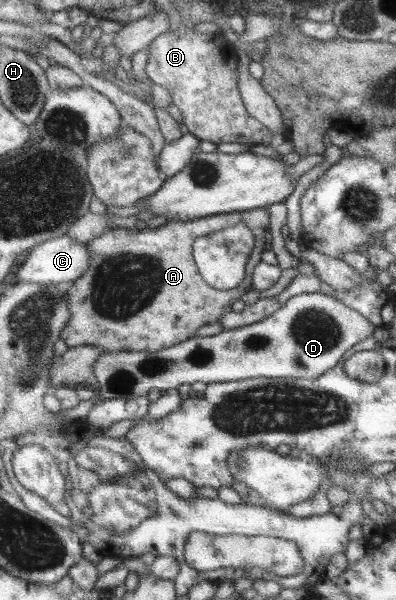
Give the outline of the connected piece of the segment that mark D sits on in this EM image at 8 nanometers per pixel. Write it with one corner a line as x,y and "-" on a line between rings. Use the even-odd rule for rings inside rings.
320,292
301,293
287,300
271,316
249,326
225,329
208,337
193,337
187,342
166,348
161,352
107,351
98,360
95,372
101,381
100,400
149,396
153,388
171,390
183,384
199,381
209,383
235,382
250,378
308,378
314,379
335,367
338,361
357,342
376,333
375,325
359,311
349,308
337,298

